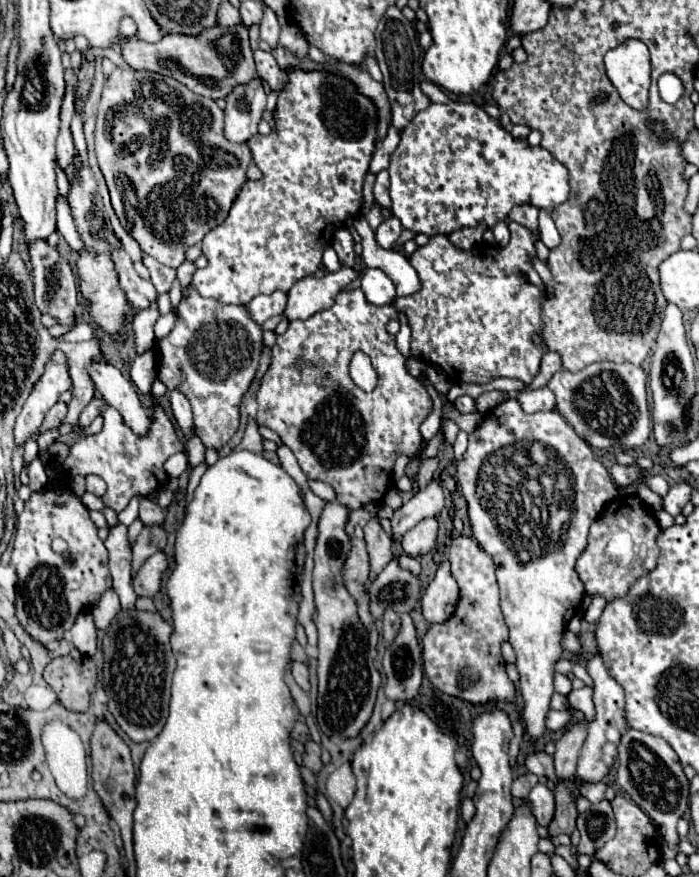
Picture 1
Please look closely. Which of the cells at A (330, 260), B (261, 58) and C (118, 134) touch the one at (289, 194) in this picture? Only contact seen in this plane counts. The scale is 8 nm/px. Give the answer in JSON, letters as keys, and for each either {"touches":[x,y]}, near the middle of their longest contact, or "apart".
{"A":{"touches":[322,253]},"B":{"touches":[284,84]},"C":{"touches":[227,213]}}

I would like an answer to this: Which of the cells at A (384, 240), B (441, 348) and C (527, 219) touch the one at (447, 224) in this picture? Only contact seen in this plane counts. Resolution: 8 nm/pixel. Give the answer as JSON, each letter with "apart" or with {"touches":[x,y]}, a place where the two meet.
{"A":{"touches":[397,218]},"B":{"touches":[438,234]},"C":{"touches":[522,204]}}

